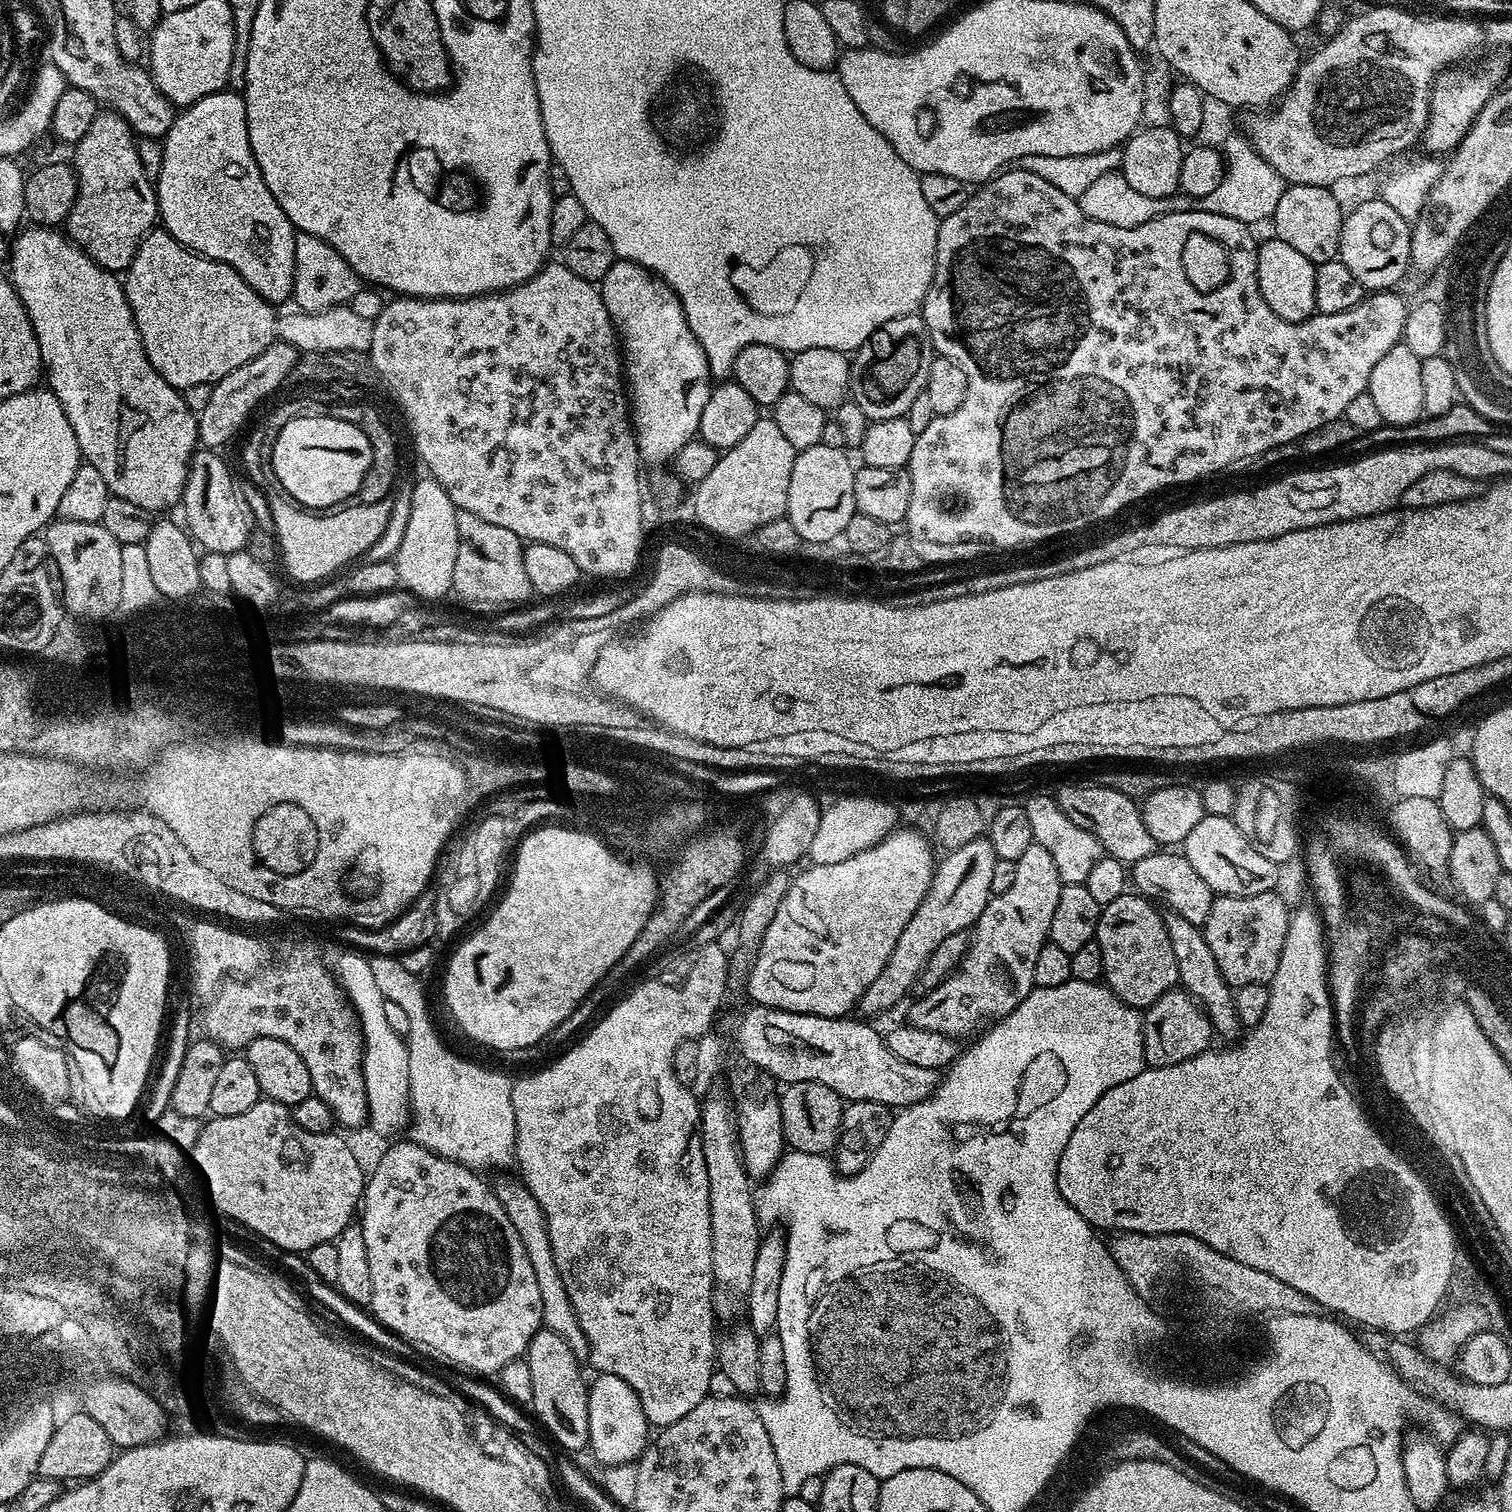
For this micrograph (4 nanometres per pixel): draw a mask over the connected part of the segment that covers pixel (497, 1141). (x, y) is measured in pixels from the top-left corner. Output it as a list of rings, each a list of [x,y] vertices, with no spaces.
[[[373,955],[370,959],[370,970],[374,970],[374,979],[378,982],[378,988],[384,995],[385,1000],[392,1000],[406,1010],[410,1021],[410,1034],[406,1037],[408,1053],[410,1054],[410,1123],[406,1129],[407,1139],[422,1145],[426,1150],[437,1152],[442,1158],[450,1158],[459,1164],[466,1164],[473,1170],[485,1170],[484,1168],[504,1168],[516,1159],[516,1123],[514,1122],[514,1102],[512,1101],[513,1081],[508,1080],[504,1072],[495,1072],[492,1068],[483,1068],[480,1064],[475,1064],[472,1060],[463,1060],[460,1056],[455,1056],[446,1045],[440,1041],[440,1036],[436,1033],[436,1028],[432,1025],[432,1020],[428,1017],[428,1000],[424,997],[424,988],[420,985],[421,977],[402,966],[402,962],[395,955]]]

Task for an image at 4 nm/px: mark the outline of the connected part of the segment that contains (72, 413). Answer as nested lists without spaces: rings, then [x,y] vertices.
[[[52,226],[25,227],[11,241],[10,259],[7,261],[6,271],[12,281],[12,289],[18,294],[18,298],[24,304],[26,314],[32,323],[34,334],[40,340],[40,363],[43,375],[46,377],[47,387],[62,402],[62,410],[66,410],[66,418],[70,418],[70,426],[74,426],[74,434],[78,438],[81,457],[102,478],[106,478],[109,493],[118,498],[126,498],[126,502],[134,502],[134,506],[145,508],[150,514],[157,514],[163,508],[172,508],[181,503],[184,494],[184,483],[188,477],[188,464],[192,461],[192,453],[198,448],[198,433],[196,430],[197,413],[190,411],[186,406],[183,395],[150,366],[150,358],[146,356],[116,356],[116,286],[121,282],[117,273],[108,272],[102,266],[98,266],[85,254],[84,249],[79,248],[73,240],[68,239],[63,231]]]

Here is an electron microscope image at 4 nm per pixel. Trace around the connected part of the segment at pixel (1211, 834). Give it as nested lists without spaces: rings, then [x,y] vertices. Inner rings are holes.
[[[1205,816],[1190,834],[1186,834],[1182,854],[1194,866],[1194,871],[1205,880],[1213,893],[1221,896],[1253,896],[1273,891],[1277,887],[1281,869],[1270,858],[1258,854],[1254,846],[1238,830],[1231,816]]]

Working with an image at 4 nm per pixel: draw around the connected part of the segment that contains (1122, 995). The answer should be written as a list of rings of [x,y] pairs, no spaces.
[[[1125,894],[1114,898],[1114,902],[1103,905],[1100,910],[1100,921],[1096,924],[1094,939],[1102,950],[1103,983],[1117,998],[1126,1002],[1131,1008],[1137,1010],[1149,1008],[1155,1000],[1162,998],[1162,994],[1171,992],[1177,987],[1180,975],[1174,958],[1174,950],[1170,947],[1170,934],[1166,934],[1161,909],[1143,895]]]

